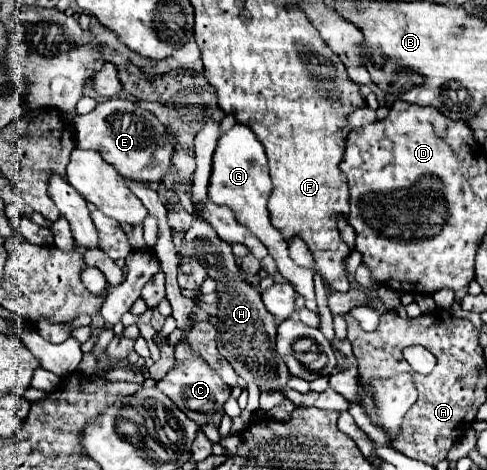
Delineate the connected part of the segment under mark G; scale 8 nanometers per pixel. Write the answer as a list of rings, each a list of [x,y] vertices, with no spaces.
[[[235,123],[227,133],[219,137],[215,155],[213,155],[213,173],[209,179],[209,199],[217,205],[225,205],[235,213],[235,219],[243,223],[247,229],[251,229],[253,235],[269,249],[269,255],[277,261],[279,273],[295,287],[299,295],[305,297],[305,305],[311,311],[317,311],[315,293],[313,293],[313,269],[299,267],[291,261],[287,251],[287,241],[283,239],[281,231],[273,227],[271,215],[267,209],[267,199],[271,195],[271,177],[269,167],[265,161],[265,147],[259,143],[257,135],[241,123]]]

